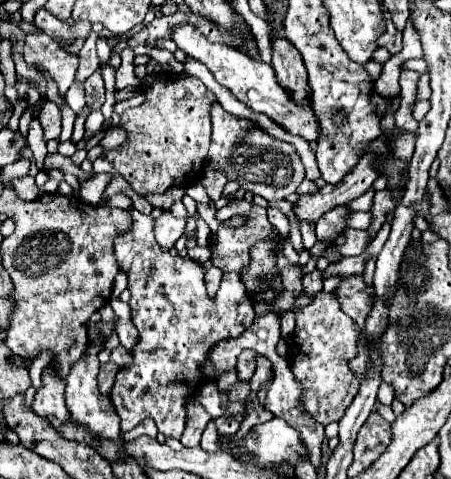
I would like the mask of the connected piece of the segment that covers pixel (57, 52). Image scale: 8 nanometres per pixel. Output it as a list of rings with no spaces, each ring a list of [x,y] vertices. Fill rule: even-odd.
[[[27,35],[25,37],[25,49],[23,49],[27,65],[41,65],[45,71],[51,73],[51,77],[57,81],[59,91],[65,99],[65,91],[75,81],[75,71],[79,67],[77,55],[65,51],[53,37],[49,35]]]

